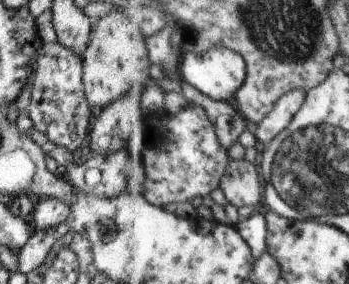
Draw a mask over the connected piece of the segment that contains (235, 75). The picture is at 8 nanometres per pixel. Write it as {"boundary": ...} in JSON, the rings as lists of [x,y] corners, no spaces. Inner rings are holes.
{"boundary":[[[217,46],[215,49],[208,49],[203,55],[193,50],[184,54],[181,69],[185,79],[198,87],[199,91],[203,91],[215,100],[231,102],[235,100],[241,87],[247,83],[249,65],[245,56],[235,51],[234,48]]]}

